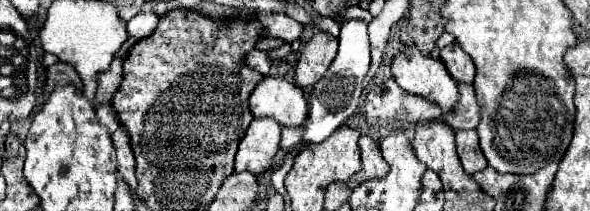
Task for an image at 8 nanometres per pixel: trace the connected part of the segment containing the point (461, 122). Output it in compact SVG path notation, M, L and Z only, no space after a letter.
M459 84L459 106L455 108L455 112L447 118L447 124L457 132L457 130L469 130L469 128L477 128L479 124L479 104L473 92L471 84Z

